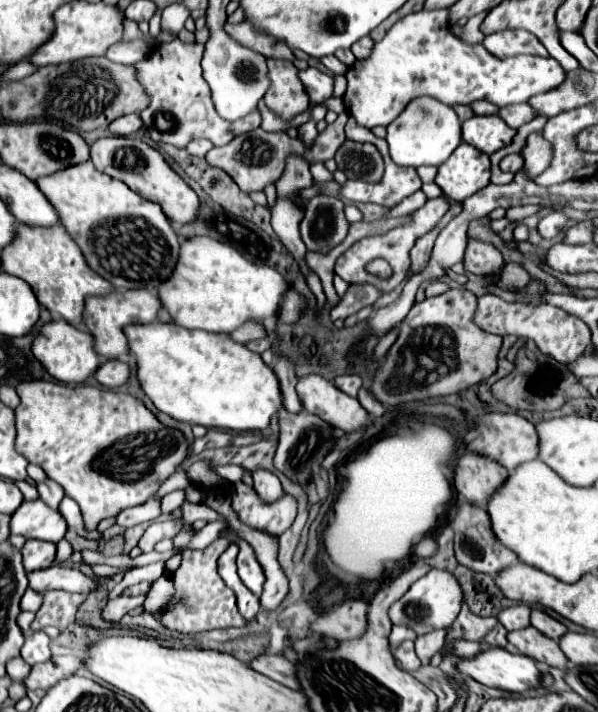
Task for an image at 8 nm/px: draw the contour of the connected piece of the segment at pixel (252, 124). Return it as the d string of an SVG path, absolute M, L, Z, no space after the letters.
M170 5L162 10L161 27L174 35L170 43L160 43L148 57L134 63L136 79L140 79L140 85L144 85L144 91L150 97L150 105L142 109L138 115L144 121L150 139L156 143L170 143L176 147L186 147L192 139L210 139L214 145L226 145L234 137L248 133L256 127L260 127L260 113L254 111L248 117L240 121L226 121L222 119L210 99L210 87L202 77L200 59L204 53L204 45L188 45L182 43L178 33L184 28L184 24L190 11L184 5Z

